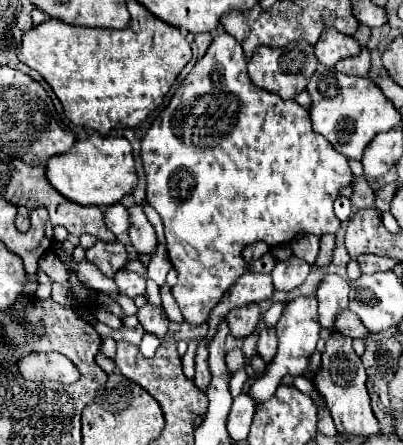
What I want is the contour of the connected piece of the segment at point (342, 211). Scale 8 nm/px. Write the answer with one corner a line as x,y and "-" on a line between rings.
339,196
339,198
335,200
335,214
337,214
337,218
339,218
341,222
347,222
349,216
351,216
351,200
345,198
345,196

